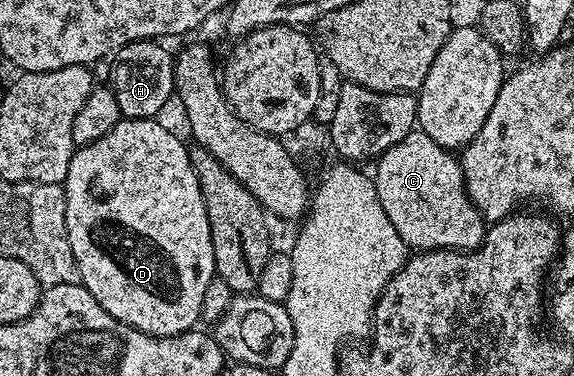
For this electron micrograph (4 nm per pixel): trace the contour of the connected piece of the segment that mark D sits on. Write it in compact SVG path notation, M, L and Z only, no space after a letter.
M121 117L120 122L114 124L114 128L110 128L110 132L106 132L106 136L73 149L70 168L62 183L66 196L66 232L70 240L70 248L74 252L74 260L78 260L80 285L88 289L90 296L94 296L94 300L98 300L98 304L102 304L102 308L106 308L106 312L110 312L110 316L114 316L114 320L159 338L178 336L182 332L193 329L201 321L202 296L206 296L206 287L210 284L210 280L217 277L214 245L211 244L210 221L207 219L202 188L199 186L194 168L191 167L188 153L189 147L184 146L183 140L178 135L171 134L160 123L160 120Z

